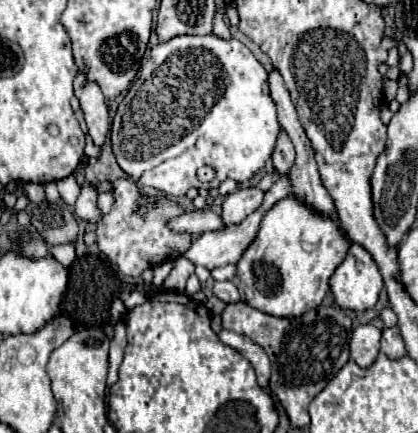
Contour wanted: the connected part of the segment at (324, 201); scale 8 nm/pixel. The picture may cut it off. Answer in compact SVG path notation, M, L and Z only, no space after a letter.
M272 68L272 70L268 72L268 84L270 84L270 96L272 96L272 100L274 100L276 108L278 108L278 122L280 122L280 126L288 132L288 136L290 136L294 148L296 148L296 162L294 162L292 170L288 172L290 182L292 182L292 196L294 196L296 200L300 200L302 204L306 204L306 206L308 206L310 210L314 210L316 214L322 214L322 216L326 216L326 218L338 222L334 202L332 202L328 190L322 186L322 180L320 180L320 174L318 174L318 168L316 168L316 162L314 162L314 150L312 150L312 146L310 146L310 140L306 138L306 132L304 132L304 128L302 128L302 124L300 124L300 120L298 120L296 108L294 108L294 104L292 104L290 92L288 92L288 88L286 88L286 84L284 84L284 80L282 80L282 76L280 76L280 72L278 72L276 68Z

